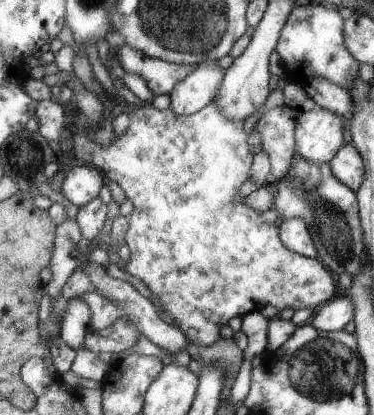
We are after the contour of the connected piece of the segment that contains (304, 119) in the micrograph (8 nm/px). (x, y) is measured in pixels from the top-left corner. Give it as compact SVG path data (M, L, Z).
M315 107L299 113L294 128L294 153L307 162L329 164L347 143L347 130L334 112Z

